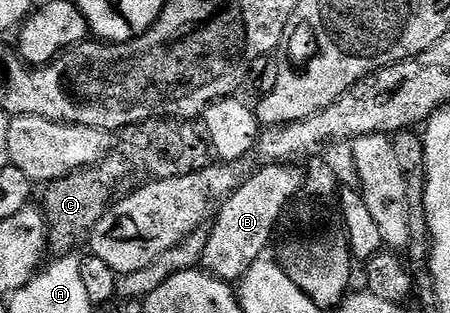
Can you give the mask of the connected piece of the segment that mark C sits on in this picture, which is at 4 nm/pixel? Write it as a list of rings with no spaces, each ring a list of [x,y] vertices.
[[[159,119],[156,121],[145,121],[142,125],[129,125],[126,129],[117,134],[114,148],[107,153],[103,161],[98,161],[94,165],[89,165],[87,169],[77,169],[71,173],[66,173],[60,179],[45,182],[42,193],[40,208],[46,214],[46,232],[48,234],[48,249],[55,258],[69,257],[77,254],[77,249],[85,250],[90,244],[90,236],[100,223],[100,219],[105,215],[115,200],[118,188],[125,181],[137,182],[139,179],[172,179],[173,177],[183,177],[192,175],[206,168],[212,157],[212,149],[207,138],[201,132],[193,129],[193,124],[182,119]]]

